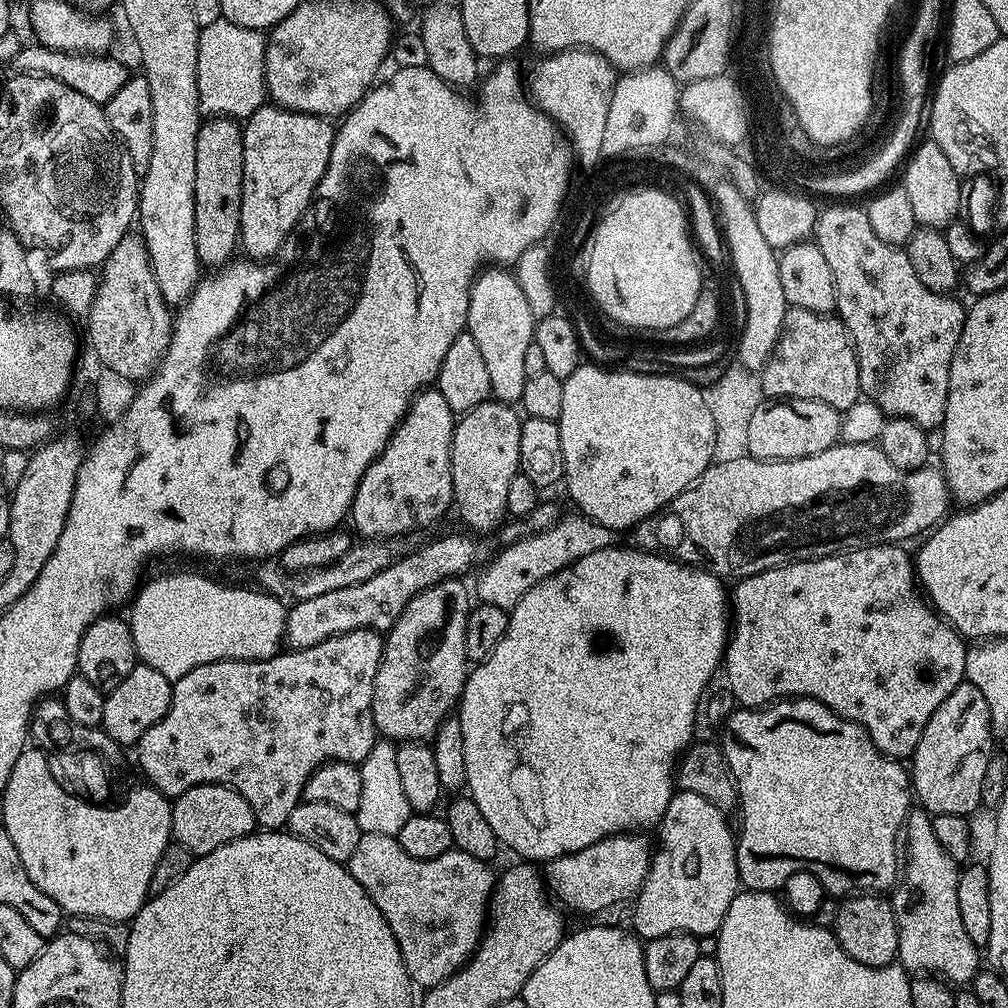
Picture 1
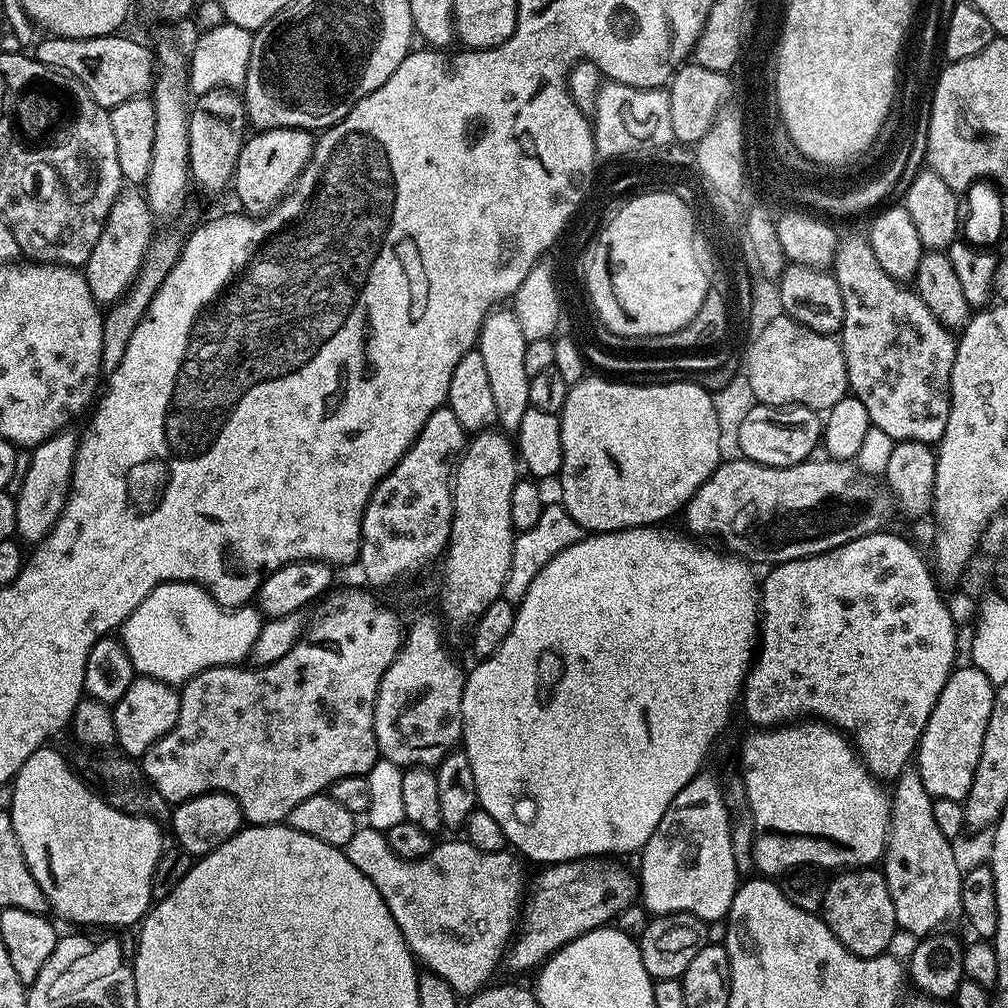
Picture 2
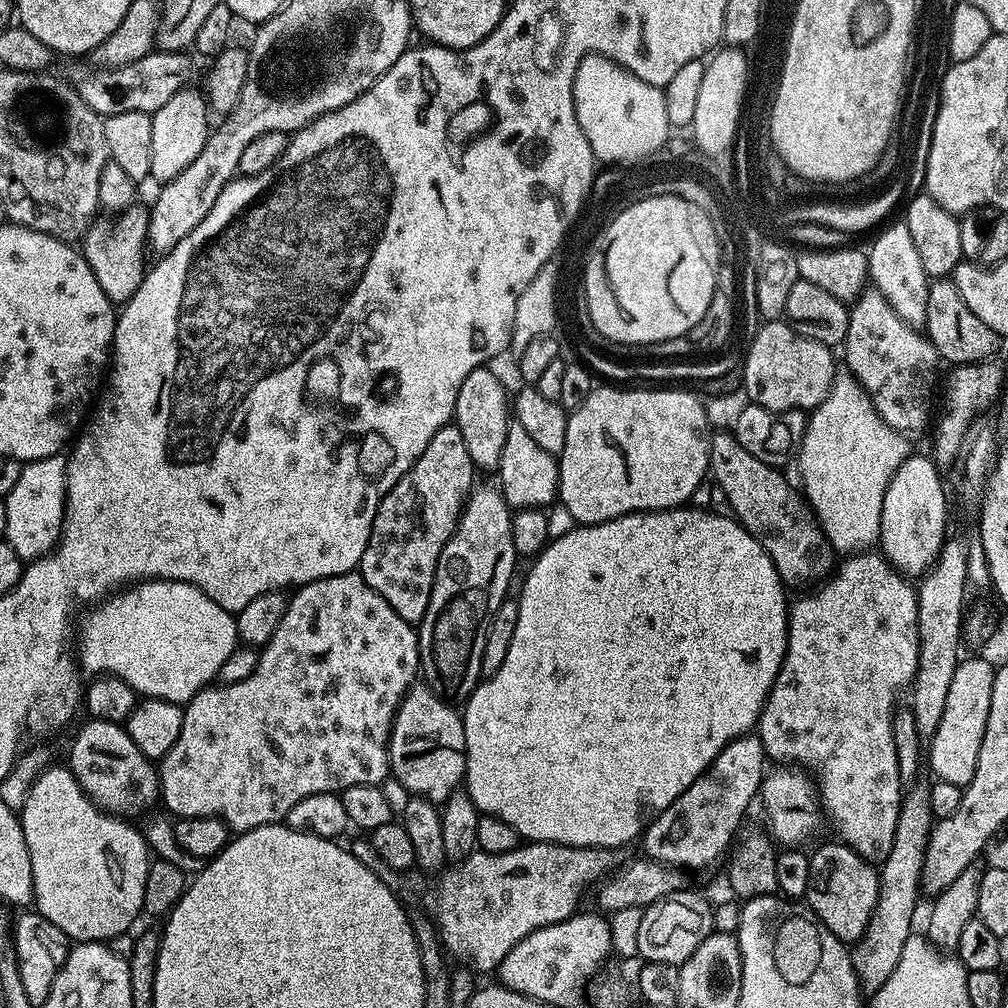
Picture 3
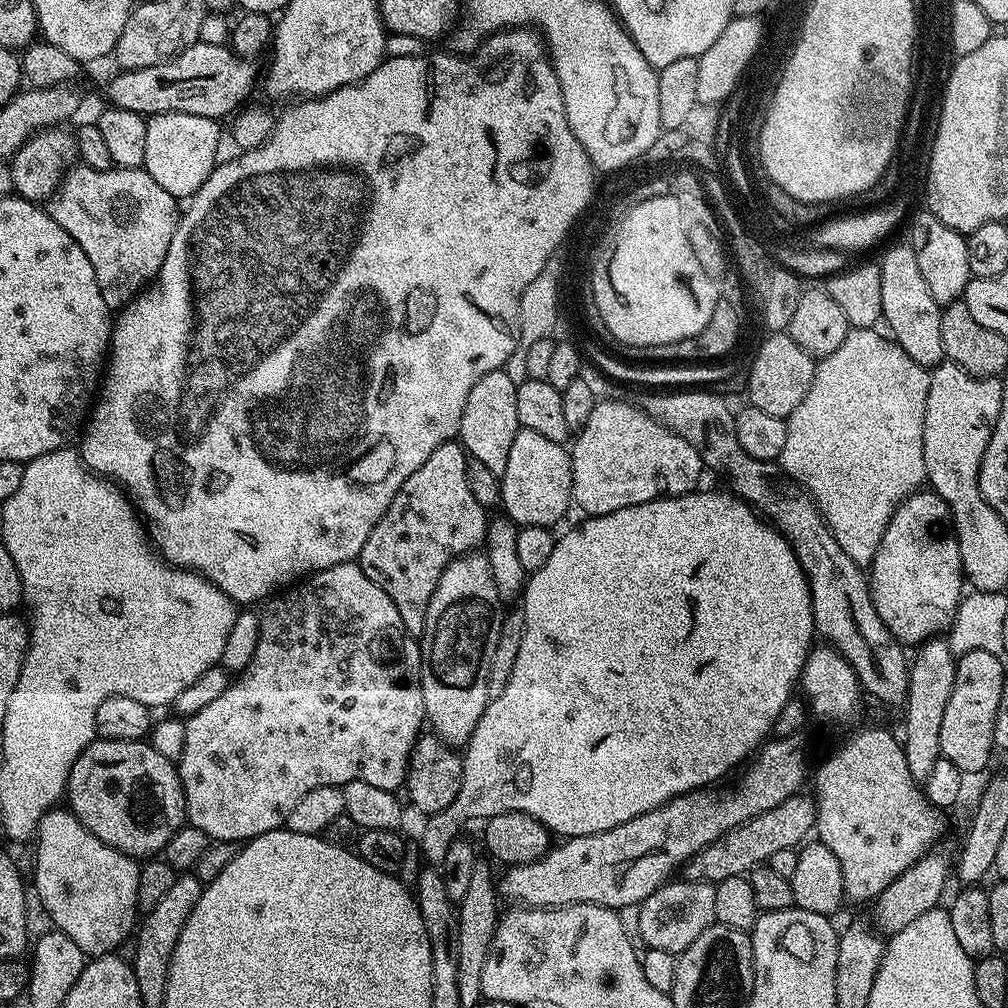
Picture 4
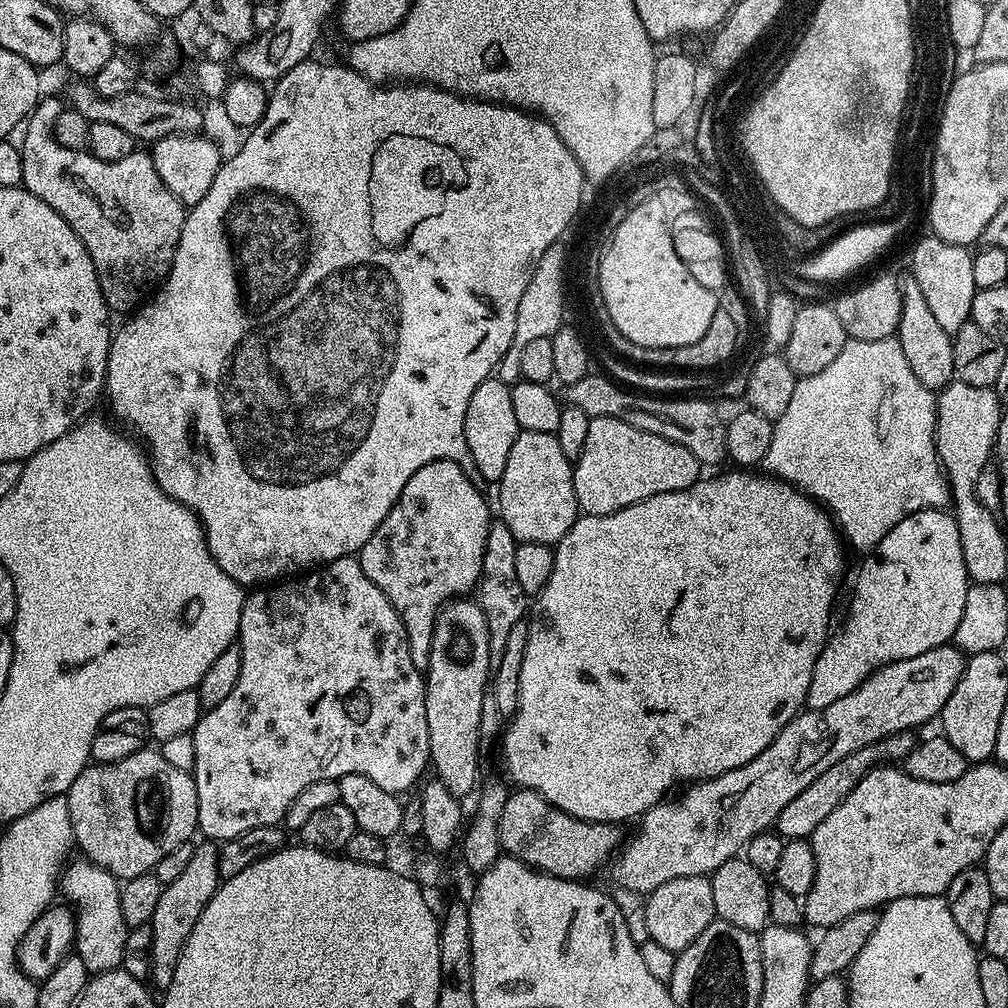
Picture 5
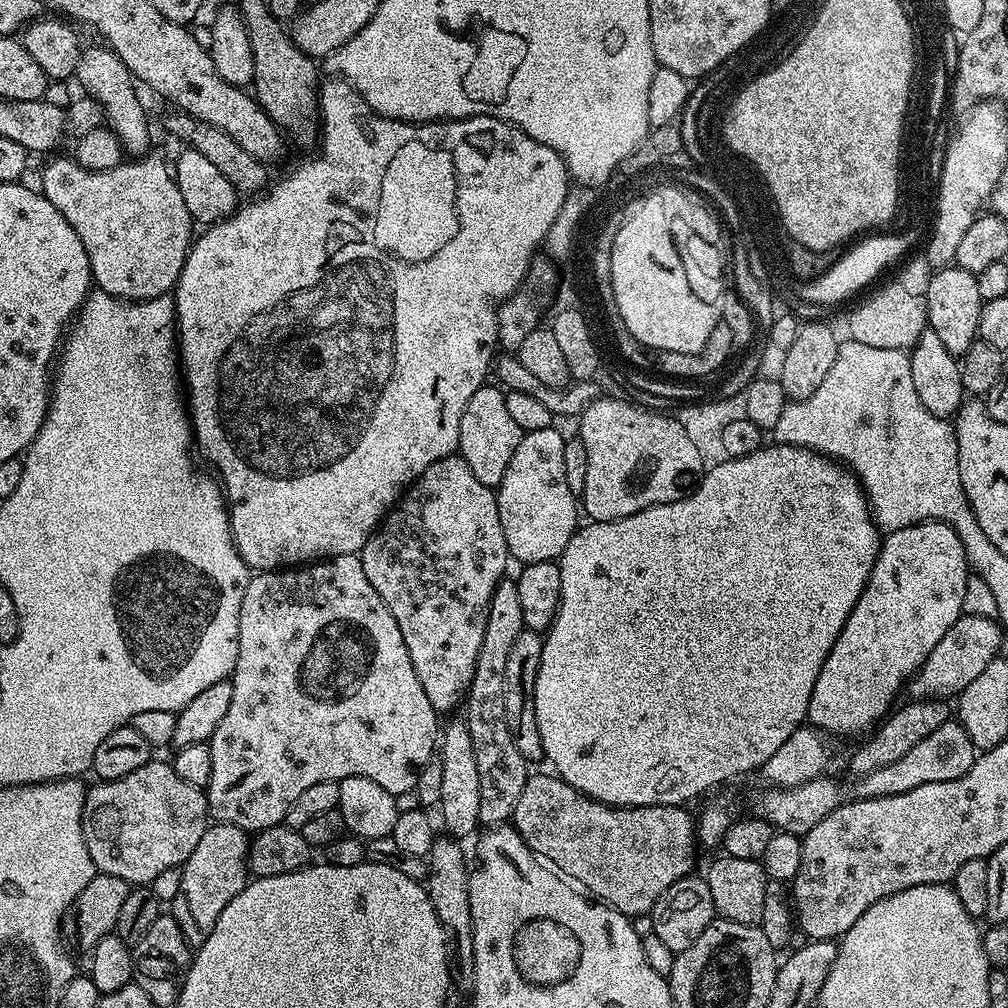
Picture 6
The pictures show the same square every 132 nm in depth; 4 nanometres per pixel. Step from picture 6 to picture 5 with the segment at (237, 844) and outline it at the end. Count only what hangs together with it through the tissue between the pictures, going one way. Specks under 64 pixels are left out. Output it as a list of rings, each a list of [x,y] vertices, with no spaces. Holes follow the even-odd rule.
[[[200,842],[196,844],[194,858],[190,858],[186,870],[182,870],[182,875],[174,878],[174,882],[164,885],[164,893],[162,898],[158,898],[158,906],[154,910],[154,918],[150,925],[150,984],[153,989],[166,990],[170,986],[172,971],[176,969],[178,958],[186,946],[186,938],[190,938],[202,910],[210,902],[210,898],[214,898],[221,883],[217,845],[212,842]]]

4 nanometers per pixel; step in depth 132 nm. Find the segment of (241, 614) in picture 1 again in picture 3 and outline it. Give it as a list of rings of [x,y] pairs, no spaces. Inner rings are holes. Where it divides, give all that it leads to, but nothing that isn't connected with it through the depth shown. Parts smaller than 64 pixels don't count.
[[[149,580],[117,591],[101,604],[104,605],[97,610],[96,617],[89,622],[80,640],[79,667],[85,673],[114,675],[126,681],[133,692],[144,698],[153,696],[181,706],[187,704],[194,694],[209,687],[219,677],[222,662],[226,662],[226,658],[230,658],[230,654],[238,647],[233,613],[218,606],[192,584]]]

